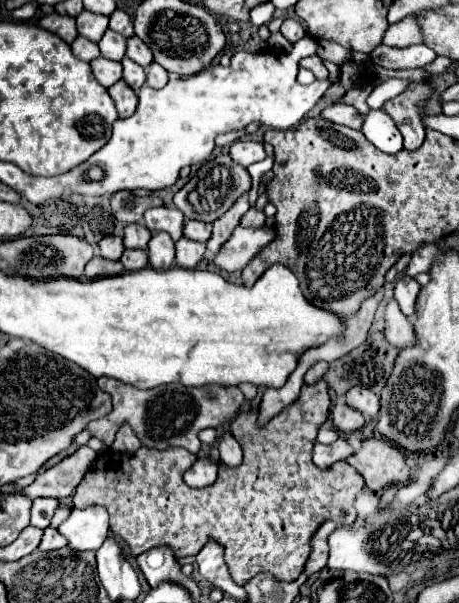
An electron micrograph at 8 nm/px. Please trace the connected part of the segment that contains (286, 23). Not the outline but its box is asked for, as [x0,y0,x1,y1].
[281,18,307,44]

